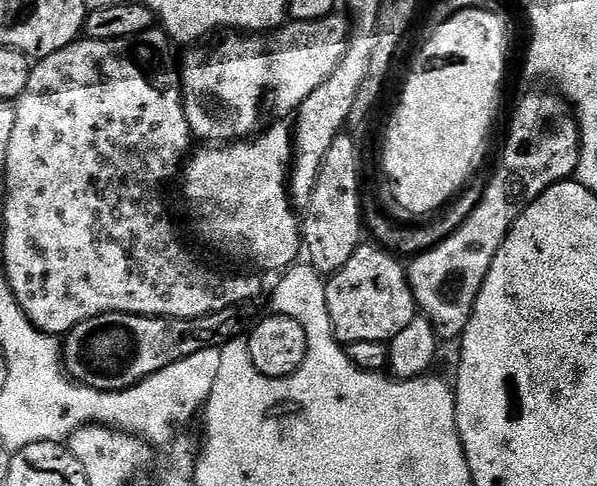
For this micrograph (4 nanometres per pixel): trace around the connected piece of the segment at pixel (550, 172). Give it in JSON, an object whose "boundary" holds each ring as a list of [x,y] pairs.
{"boundary":[[[531,91],[516,105],[511,128],[507,131],[507,144],[499,159],[499,168],[496,169],[491,184],[488,182],[484,186],[483,200],[476,205],[471,216],[443,243],[410,260],[411,291],[415,294],[418,310],[422,318],[428,319],[435,326],[440,340],[458,340],[469,325],[471,314],[475,312],[475,302],[481,293],[481,285],[493,265],[493,257],[497,257],[517,217],[534,199],[541,197],[541,193],[545,193],[553,185],[570,180],[578,172],[579,120],[575,118],[571,104],[562,95],[551,91]]]}

